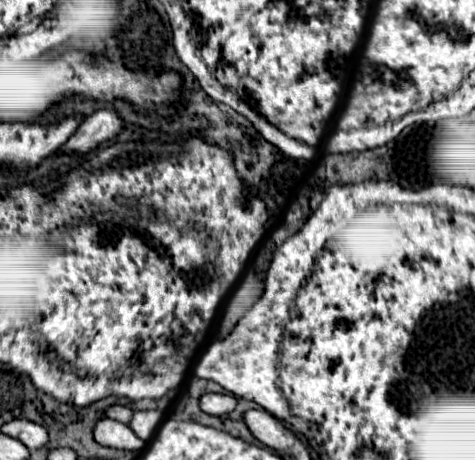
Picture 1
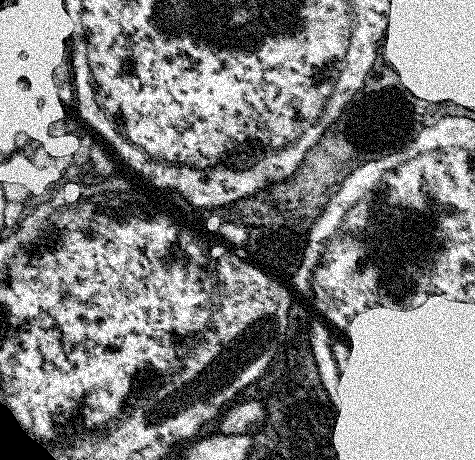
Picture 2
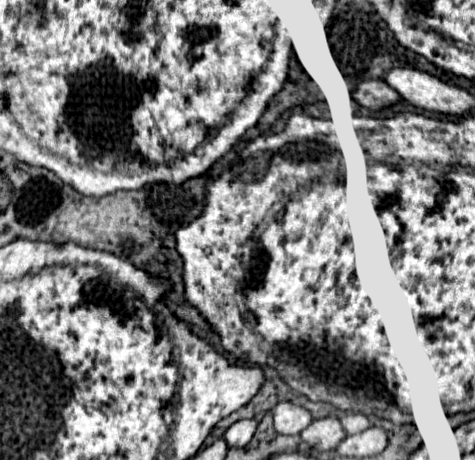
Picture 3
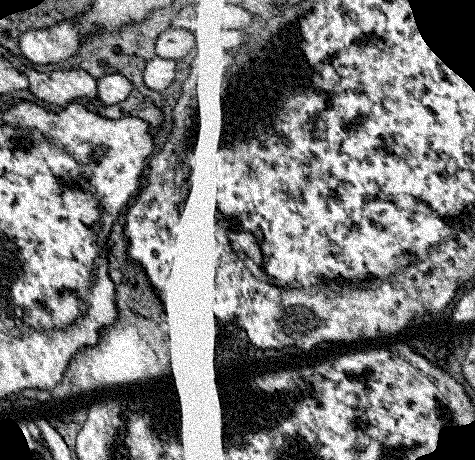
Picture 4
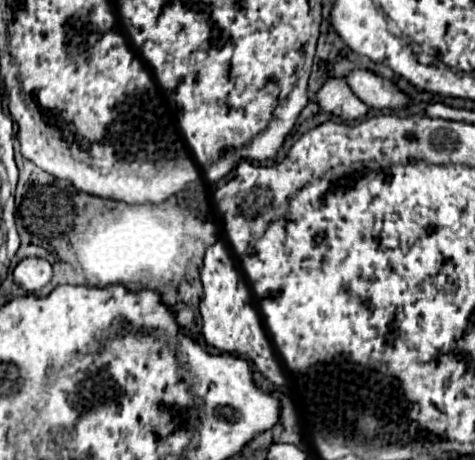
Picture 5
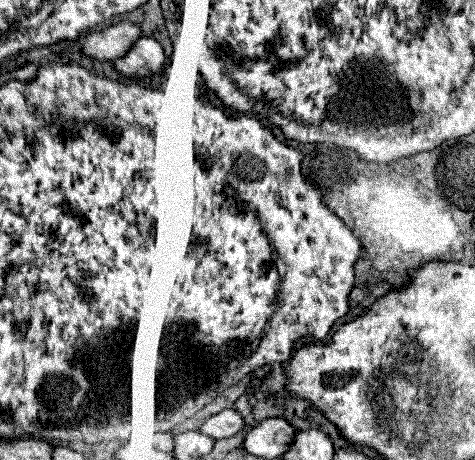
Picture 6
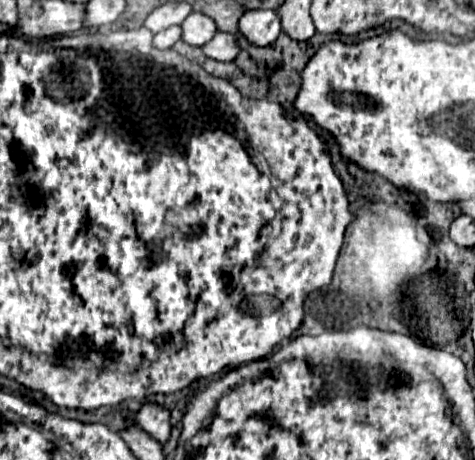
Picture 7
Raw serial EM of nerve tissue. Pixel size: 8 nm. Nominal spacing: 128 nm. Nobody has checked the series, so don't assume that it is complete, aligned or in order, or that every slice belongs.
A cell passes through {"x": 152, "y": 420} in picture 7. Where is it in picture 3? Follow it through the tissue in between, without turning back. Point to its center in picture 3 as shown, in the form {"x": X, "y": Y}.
{"x": 376, "y": 94}

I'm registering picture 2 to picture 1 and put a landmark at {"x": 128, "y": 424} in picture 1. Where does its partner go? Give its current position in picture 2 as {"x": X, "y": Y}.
{"x": 2, "y": 216}

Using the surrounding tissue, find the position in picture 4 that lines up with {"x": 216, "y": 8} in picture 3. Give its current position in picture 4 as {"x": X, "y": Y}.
{"x": 385, "y": 413}

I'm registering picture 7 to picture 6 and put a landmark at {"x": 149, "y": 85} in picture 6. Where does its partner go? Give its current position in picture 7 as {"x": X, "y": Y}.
{"x": 156, "y": 389}

